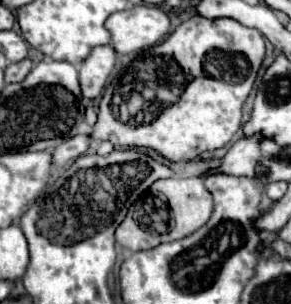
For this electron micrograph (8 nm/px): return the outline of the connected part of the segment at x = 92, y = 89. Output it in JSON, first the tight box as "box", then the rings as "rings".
{"box":[79,45,115,99],"rings":[[[101,45],[91,51],[91,55],[81,63],[79,67],[79,81],[81,81],[81,91],[83,97],[95,99],[103,87],[105,81],[115,67],[115,49],[111,45]]]}

